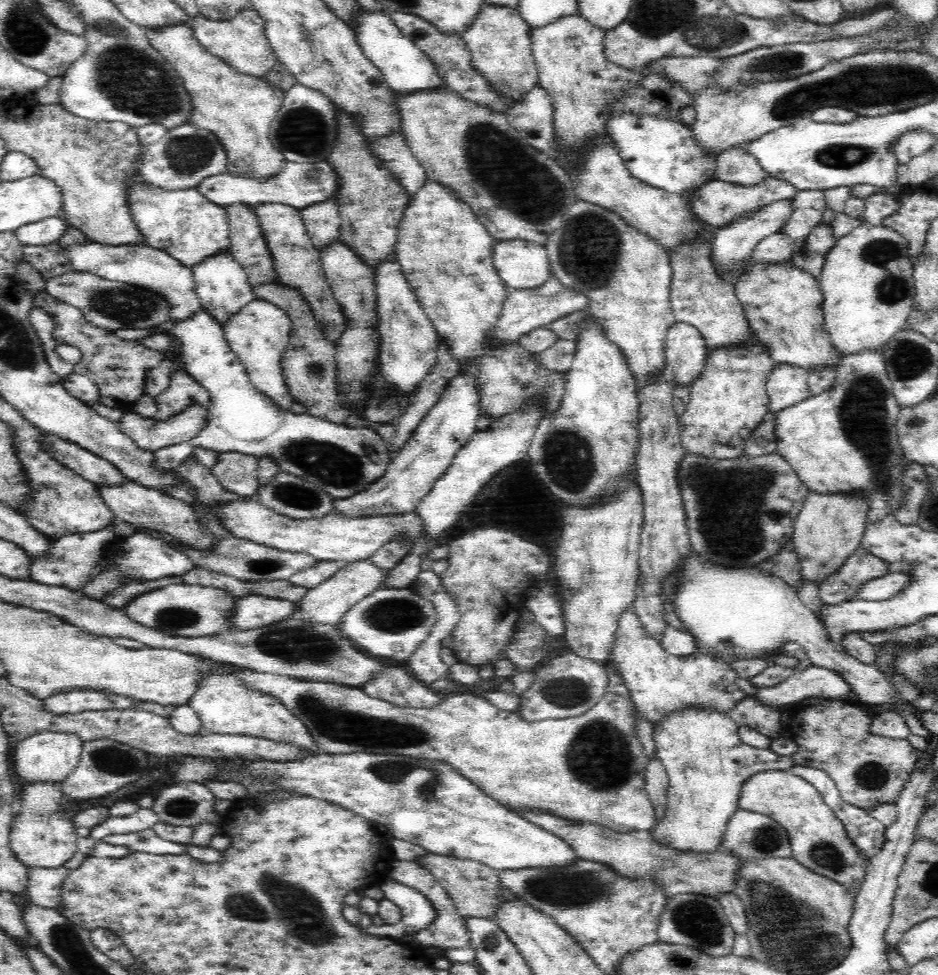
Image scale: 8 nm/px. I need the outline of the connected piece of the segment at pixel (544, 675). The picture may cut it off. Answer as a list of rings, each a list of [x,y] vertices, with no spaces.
[[[572,652],[566,656],[544,661],[536,670],[536,682],[520,699],[517,715],[527,723],[538,723],[545,720],[562,720],[585,715],[594,709],[607,686],[607,675],[604,667],[594,662],[583,660]]]

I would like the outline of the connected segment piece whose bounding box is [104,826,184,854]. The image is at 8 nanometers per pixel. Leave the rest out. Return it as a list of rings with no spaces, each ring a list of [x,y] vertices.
[[[154,826],[128,834],[117,835],[116,838],[114,836],[108,836],[104,841],[108,844],[123,846],[130,852],[147,852],[148,854],[184,853],[184,844],[170,842],[160,837],[160,835],[154,831]]]

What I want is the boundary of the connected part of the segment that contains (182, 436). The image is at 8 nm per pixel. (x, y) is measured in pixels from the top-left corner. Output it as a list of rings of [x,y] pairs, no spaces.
[[[191,404],[164,420],[142,419],[125,407],[122,409],[123,422],[118,423],[122,431],[132,436],[138,446],[153,451],[190,442],[206,426],[207,410],[200,404]]]

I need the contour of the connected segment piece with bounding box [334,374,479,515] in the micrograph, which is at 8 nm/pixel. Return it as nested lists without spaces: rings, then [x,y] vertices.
[[[458,374],[449,383],[445,392],[443,392],[437,404],[428,412],[426,418],[422,420],[420,426],[400,450],[398,456],[390,462],[384,476],[374,481],[366,487],[366,490],[357,492],[346,498],[338,498],[334,502],[334,508],[346,514],[361,515],[362,513],[390,513],[393,515],[404,515],[413,513],[414,507],[418,501],[430,492],[432,485],[447,471],[450,464],[453,463],[459,450],[464,448],[472,435],[475,434],[476,424],[479,420],[478,395],[473,387],[473,379],[469,376]]]

